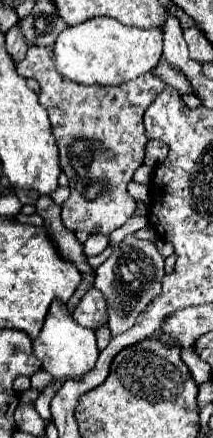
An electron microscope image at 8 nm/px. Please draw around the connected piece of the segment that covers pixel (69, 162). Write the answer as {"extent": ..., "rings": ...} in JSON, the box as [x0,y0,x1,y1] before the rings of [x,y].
{"extent":[17,46,165,234],"rings":[[[29,46],[27,56],[17,64],[17,72],[23,78],[37,80],[41,86],[39,104],[49,114],[59,148],[59,166],[69,178],[71,194],[61,206],[65,228],[73,232],[87,230],[91,234],[111,234],[137,210],[137,202],[127,194],[127,184],[145,158],[147,136],[143,128],[143,110],[147,110],[155,94],[165,88],[163,82],[147,72],[119,86],[75,84],[55,70],[53,46]]]}

